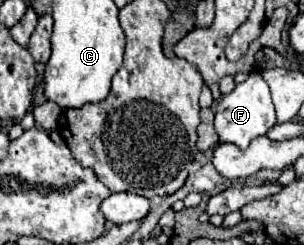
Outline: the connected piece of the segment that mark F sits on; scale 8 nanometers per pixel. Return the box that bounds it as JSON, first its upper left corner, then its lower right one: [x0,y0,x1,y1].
[216,73,276,149]

